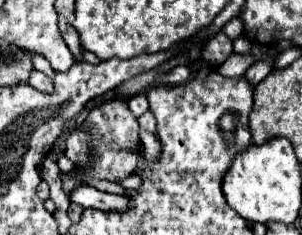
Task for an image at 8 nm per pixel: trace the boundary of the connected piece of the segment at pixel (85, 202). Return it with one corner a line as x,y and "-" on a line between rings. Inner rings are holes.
82,185
78,189
72,189
68,193
68,199
72,203
78,203
82,207
92,207
92,209
116,209
122,211
128,205
128,199
122,195
110,195
110,193
102,193
90,185

